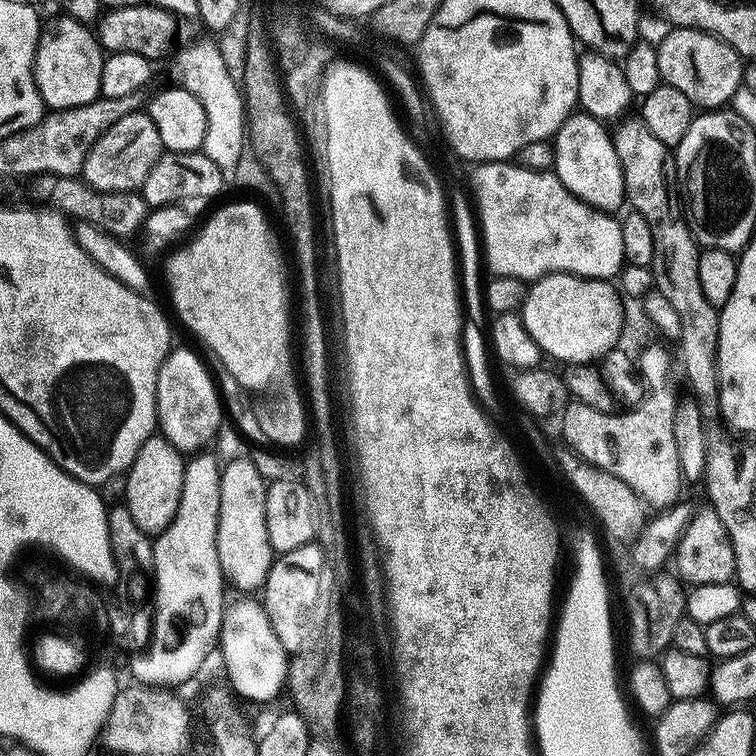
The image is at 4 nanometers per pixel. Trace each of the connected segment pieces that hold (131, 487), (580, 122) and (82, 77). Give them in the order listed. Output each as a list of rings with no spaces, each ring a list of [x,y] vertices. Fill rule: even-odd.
[[[153,434],[142,442],[132,459],[132,464],[126,469],[124,480],[123,503],[128,505],[134,522],[144,532],[159,534],[170,526],[170,522],[182,498],[182,478],[184,477],[185,457],[169,443],[166,437]]]
[[[583,110],[573,111],[557,130],[552,145],[552,162],[556,177],[576,197],[596,209],[597,212],[619,213],[620,203],[625,203],[624,179],[620,159],[616,154],[613,139],[608,136],[601,121]]]
[[[65,14],[60,18],[41,31],[34,61],[36,88],[45,105],[52,110],[81,107],[94,102],[100,96],[102,66],[106,59],[100,41],[84,25],[86,23]]]

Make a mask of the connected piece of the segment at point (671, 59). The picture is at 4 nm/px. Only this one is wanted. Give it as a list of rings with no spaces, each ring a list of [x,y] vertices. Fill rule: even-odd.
[[[672,28],[656,48],[658,70],[663,83],[682,90],[686,98],[700,110],[716,110],[742,88],[745,65],[742,58],[726,42],[705,32],[689,28]]]

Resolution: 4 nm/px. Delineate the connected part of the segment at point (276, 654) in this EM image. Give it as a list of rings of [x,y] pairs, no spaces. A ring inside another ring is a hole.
[[[240,598],[236,605],[229,607],[220,626],[218,651],[222,657],[222,668],[228,672],[231,691],[237,697],[245,696],[248,700],[257,700],[264,704],[272,700],[288,683],[289,653],[278,642],[263,607],[252,598]]]

